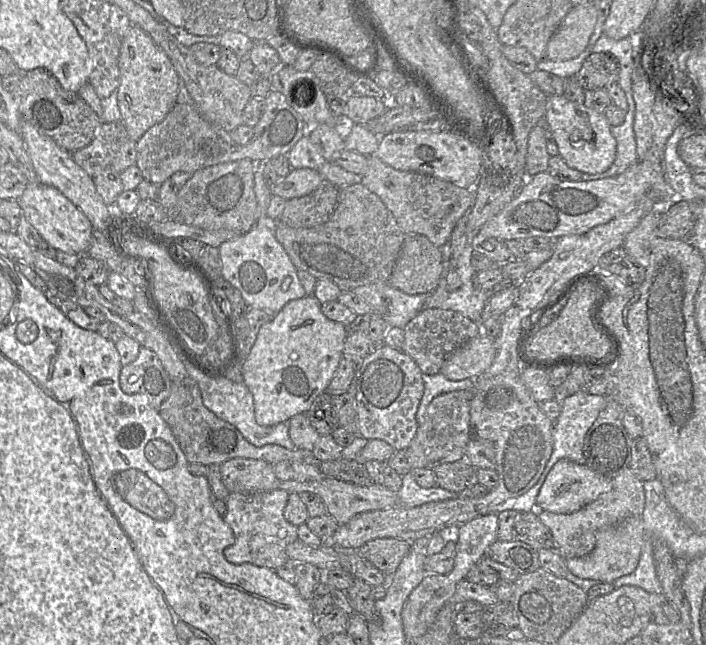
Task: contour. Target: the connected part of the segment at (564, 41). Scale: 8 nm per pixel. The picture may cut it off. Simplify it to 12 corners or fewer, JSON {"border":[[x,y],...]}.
{"border":[[595,4],[573,6],[551,36],[546,59],[566,61],[586,49]]}

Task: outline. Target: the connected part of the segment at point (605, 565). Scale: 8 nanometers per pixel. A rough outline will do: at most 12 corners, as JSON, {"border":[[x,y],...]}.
{"border":[[641,517],[599,530],[592,552],[566,560],[579,578],[613,583],[636,570]]}

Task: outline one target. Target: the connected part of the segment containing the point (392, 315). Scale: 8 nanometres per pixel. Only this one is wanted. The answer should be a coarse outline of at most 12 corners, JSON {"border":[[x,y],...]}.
{"border":[[385,282],[388,312],[382,318],[404,328],[431,294],[409,295]]}

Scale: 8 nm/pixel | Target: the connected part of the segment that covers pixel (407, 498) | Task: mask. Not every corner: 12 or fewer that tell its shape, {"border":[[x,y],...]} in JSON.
{"border":[[402,475],[398,507],[413,508],[460,496],[439,486],[422,488]]}

